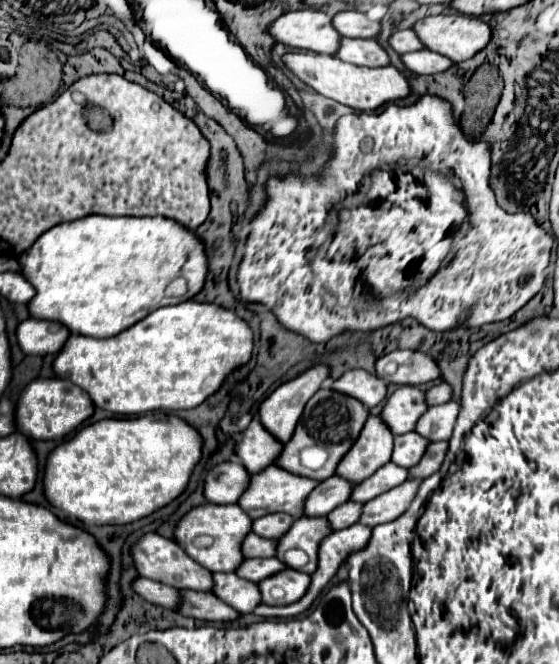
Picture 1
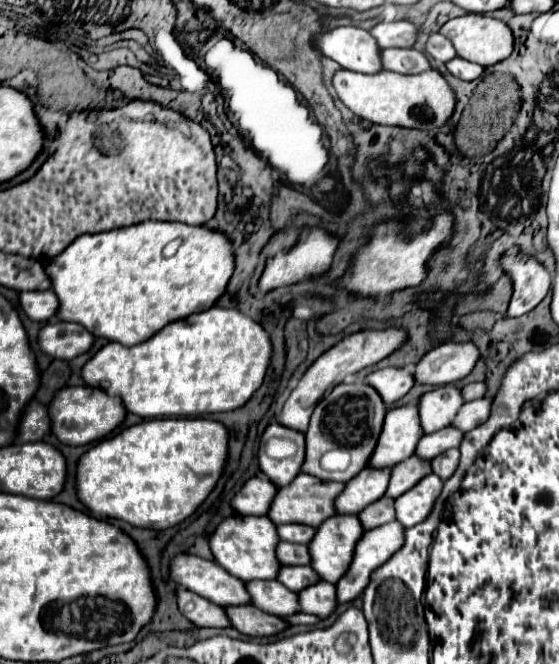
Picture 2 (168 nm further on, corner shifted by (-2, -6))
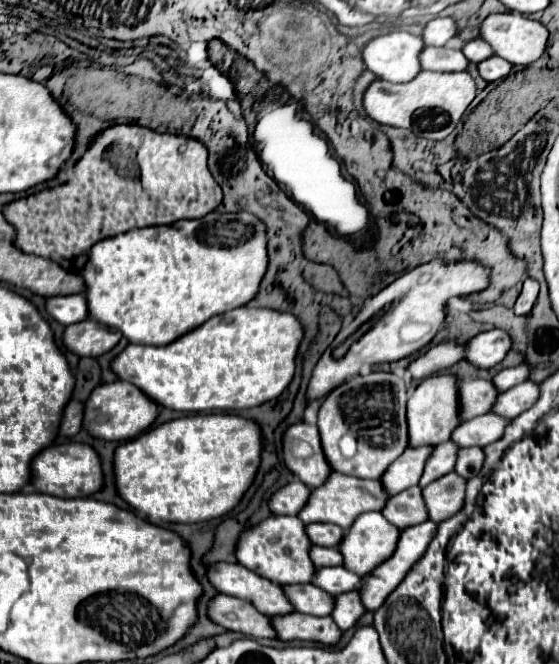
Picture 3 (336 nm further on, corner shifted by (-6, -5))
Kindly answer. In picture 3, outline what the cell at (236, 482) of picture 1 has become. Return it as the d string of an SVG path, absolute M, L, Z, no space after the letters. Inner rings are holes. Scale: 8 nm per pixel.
M299 480L289 482L285 488L273 494L269 506L275 514L287 514L287 516L297 516L301 508L307 504L311 496L311 488Z

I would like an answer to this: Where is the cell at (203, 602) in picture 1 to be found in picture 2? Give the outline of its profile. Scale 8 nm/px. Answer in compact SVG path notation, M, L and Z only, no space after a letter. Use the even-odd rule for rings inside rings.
M231 605L231 607L225 607L225 613L233 629L251 637L275 635L287 627L279 617L263 613L253 605Z

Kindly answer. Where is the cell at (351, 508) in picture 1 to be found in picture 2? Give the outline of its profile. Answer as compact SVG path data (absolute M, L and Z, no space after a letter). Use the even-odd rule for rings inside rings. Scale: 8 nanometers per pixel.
M377 499L371 503L363 513L357 515L361 519L361 525L365 529L373 529L377 525L385 525L387 521L393 521L393 499Z

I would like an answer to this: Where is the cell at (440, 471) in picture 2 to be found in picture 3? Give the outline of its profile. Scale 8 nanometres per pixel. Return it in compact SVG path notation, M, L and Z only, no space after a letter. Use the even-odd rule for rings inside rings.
M473 446L473 448L461 448L455 472L463 474L463 478L473 478L473 476L477 476L481 472L483 462L485 462L483 448L477 448L477 446Z

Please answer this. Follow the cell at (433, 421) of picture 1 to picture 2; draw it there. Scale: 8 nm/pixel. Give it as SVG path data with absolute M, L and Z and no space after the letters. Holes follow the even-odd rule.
M477 399L477 401L469 401L465 403L457 415L451 421L451 427L467 433L473 427L477 427L479 423L483 423L483 419L487 419L487 411L491 407L491 399Z

